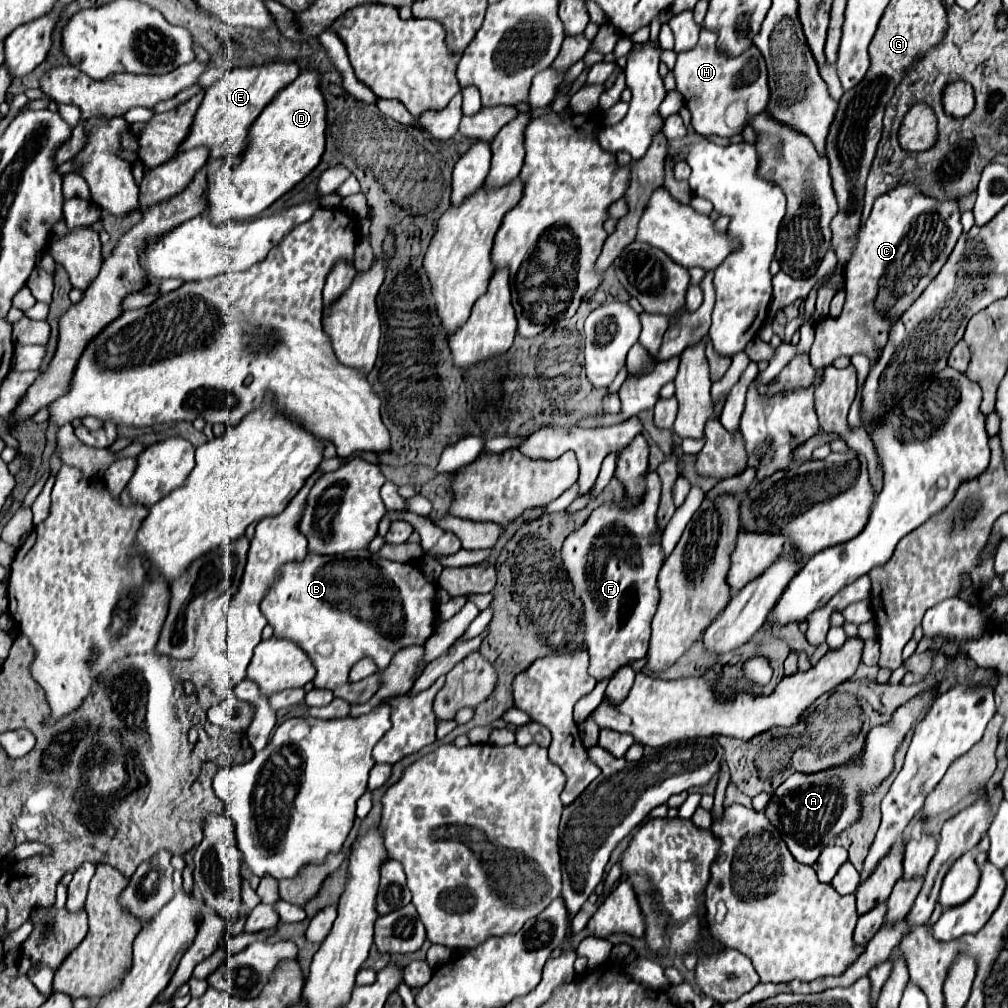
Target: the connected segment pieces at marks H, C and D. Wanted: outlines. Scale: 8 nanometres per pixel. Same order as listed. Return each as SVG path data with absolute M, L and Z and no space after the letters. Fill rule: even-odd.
M702 29L698 45L686 53L678 53L672 73L676 79L676 91L684 97L684 105L690 111L692 129L704 137L732 137L742 133L752 117L756 117L768 103L770 89L766 63L754 45L738 57L730 57L716 49L716 39L718 35L714 31Z
M914 183L898 185L880 195L874 201L870 217L860 227L852 257L844 267L844 311L838 319L826 317L816 323L816 341L810 349L812 367L828 367L840 355L852 357L862 353L872 359L876 347L886 345L890 325L940 273L960 235L962 225L958 201L926 197ZM922 241L930 241L930 257L924 253Z
M318 69L302 71L260 113L250 129L250 145L232 167L210 171L206 215L214 223L258 217L276 199L300 183L322 159L326 145L326 101L318 89Z

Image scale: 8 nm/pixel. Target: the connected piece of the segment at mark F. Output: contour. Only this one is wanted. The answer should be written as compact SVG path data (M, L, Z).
M648 473L646 495L638 507L626 509L624 505L616 505L616 503L602 505L590 515L590 519L580 529L576 529L564 541L564 549L562 549L564 567L568 569L568 577L574 585L576 597L584 603L584 635L590 653L588 673L596 681L612 679L618 669L646 657L648 641L650 641L650 621L660 601L656 577L664 561L664 553L660 545L650 543L650 535L656 533L658 501L660 501L660 479L656 473Z

